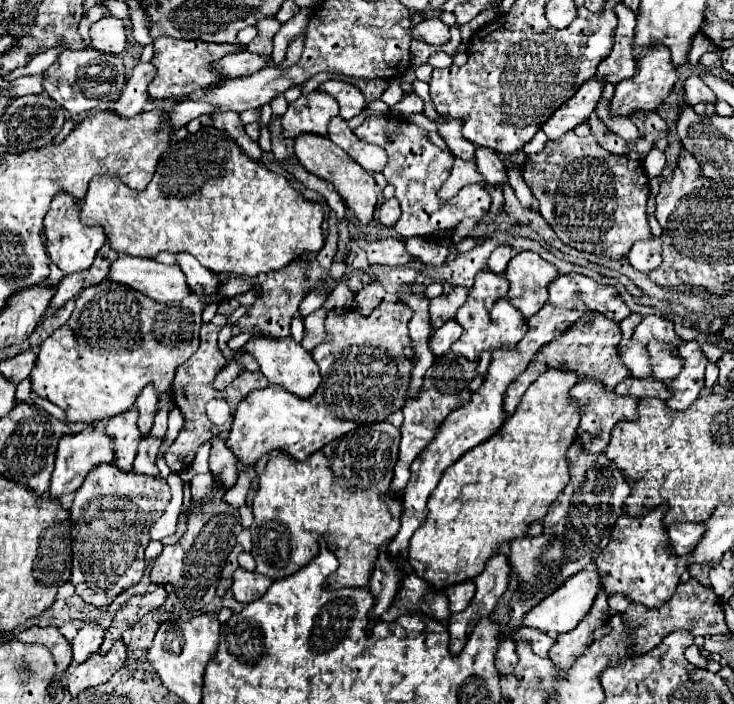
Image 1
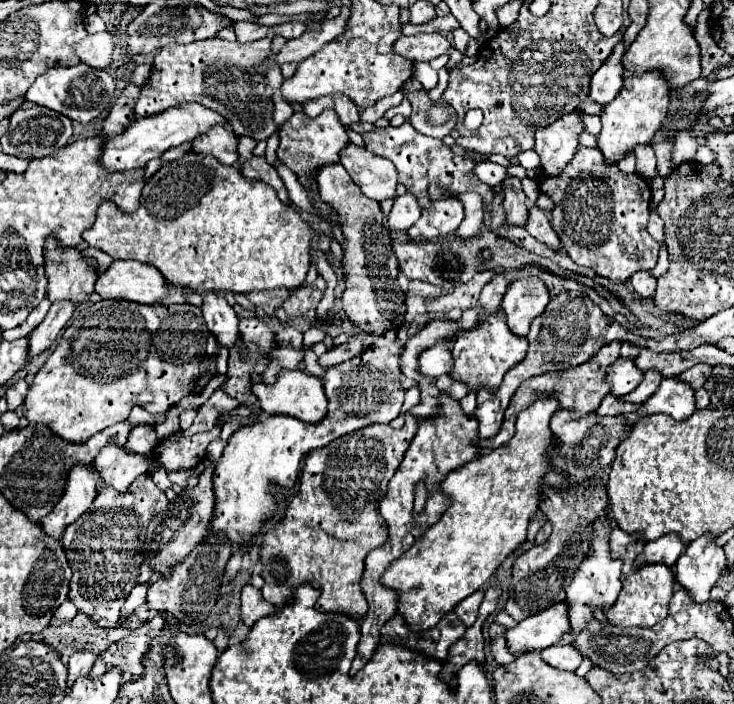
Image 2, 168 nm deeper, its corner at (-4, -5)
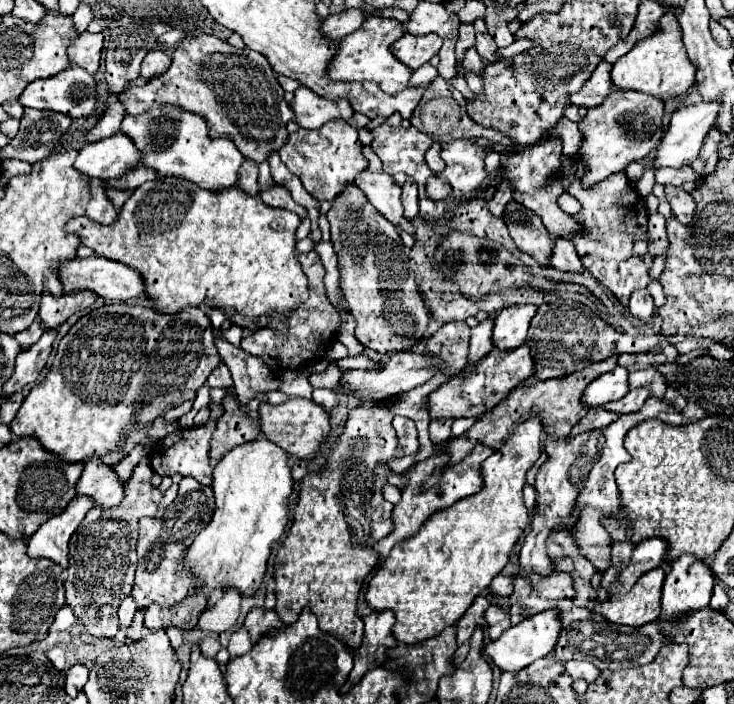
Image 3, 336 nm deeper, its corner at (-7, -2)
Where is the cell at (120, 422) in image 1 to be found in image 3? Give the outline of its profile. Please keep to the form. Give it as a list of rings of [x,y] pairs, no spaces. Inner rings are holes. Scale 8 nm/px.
[[[92,458],[84,464],[84,472],[76,484],[76,496],[88,496],[102,510],[110,510],[122,502],[124,482],[112,468],[104,466],[98,458]]]

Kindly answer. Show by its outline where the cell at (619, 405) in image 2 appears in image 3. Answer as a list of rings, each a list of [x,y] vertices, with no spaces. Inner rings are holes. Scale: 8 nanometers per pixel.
[[[602,406],[600,408],[592,408],[592,410],[588,410],[588,414],[572,428],[572,434],[570,434],[570,438],[574,436],[574,434],[582,434],[582,432],[590,432],[590,430],[602,430],[602,428],[606,428],[612,420],[616,420],[618,418],[618,414],[612,414],[612,412],[606,412]]]

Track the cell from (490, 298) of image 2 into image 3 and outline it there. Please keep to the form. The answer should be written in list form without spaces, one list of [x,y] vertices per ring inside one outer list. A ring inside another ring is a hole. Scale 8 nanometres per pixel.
[[[492,316],[480,322],[476,328],[472,328],[470,336],[470,350],[468,350],[468,362],[466,368],[472,368],[478,360],[482,360],[494,346],[492,346]]]

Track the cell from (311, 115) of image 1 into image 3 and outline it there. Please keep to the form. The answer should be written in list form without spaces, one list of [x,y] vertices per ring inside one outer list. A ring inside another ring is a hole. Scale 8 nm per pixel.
[[[330,120],[318,130],[296,130],[290,134],[284,150],[280,150],[280,158],[318,202],[332,202],[344,186],[352,184],[358,172],[368,166],[368,160],[362,154],[362,142],[358,140],[358,130],[346,120]]]

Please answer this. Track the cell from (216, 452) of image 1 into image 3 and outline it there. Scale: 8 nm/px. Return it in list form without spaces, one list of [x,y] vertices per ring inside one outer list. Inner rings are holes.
[[[182,492],[170,504],[164,518],[142,518],[138,530],[138,568],[132,588],[136,608],[148,608],[150,604],[174,606],[188,596],[192,576],[184,570],[184,554],[194,542],[196,534],[212,520],[214,494],[212,492]]]

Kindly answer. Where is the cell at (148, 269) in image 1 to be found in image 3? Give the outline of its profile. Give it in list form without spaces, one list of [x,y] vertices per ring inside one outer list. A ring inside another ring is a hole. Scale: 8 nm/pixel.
[[[88,256],[88,258],[72,258],[66,262],[60,262],[56,266],[58,278],[62,282],[62,288],[66,294],[70,292],[80,292],[80,290],[92,290],[94,294],[110,300],[140,300],[144,294],[144,282],[136,270],[132,270],[126,264],[106,260],[102,256]]]

